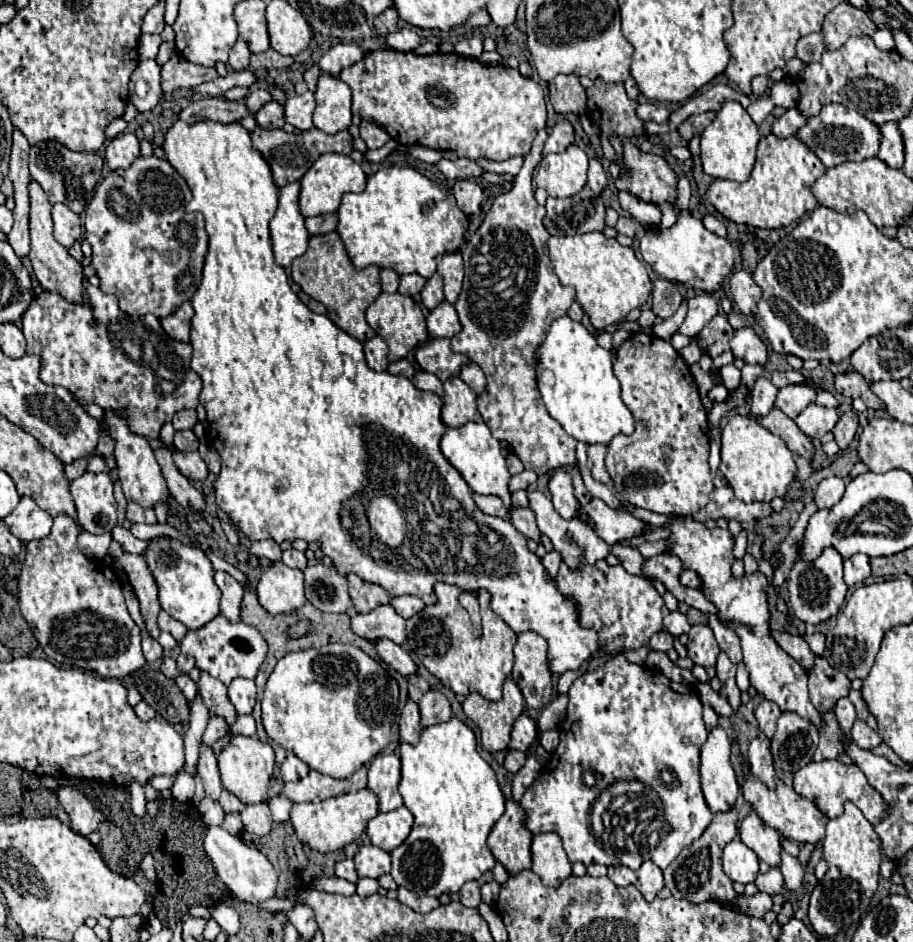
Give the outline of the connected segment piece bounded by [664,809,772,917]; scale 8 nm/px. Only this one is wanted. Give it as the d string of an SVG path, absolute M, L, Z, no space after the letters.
M730 809L728 813L718 813L718 817L706 827L700 839L696 839L690 847L686 847L666 869L664 869L664 881L670 893L676 899L686 899L692 903L704 903L704 901L724 901L734 903L740 911L744 911L750 917L764 917L766 911L772 909L772 897L765 892L758 892L753 896L737 894L732 889L732 881L728 875L722 873L722 849L726 843L730 843L736 837L736 809Z

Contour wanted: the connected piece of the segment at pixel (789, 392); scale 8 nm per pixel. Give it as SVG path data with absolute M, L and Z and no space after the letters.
M806 383L786 385L786 387L778 389L774 407L778 407L790 419L796 419L800 415L800 411L804 411L814 399L816 399L816 391Z

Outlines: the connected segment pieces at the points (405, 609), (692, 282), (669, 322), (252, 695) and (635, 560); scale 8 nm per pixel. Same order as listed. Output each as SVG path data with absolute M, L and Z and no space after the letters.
M402 595L402 597L394 597L390 601L390 605L396 609L396 613L404 619L410 619L412 615L416 615L418 611L422 611L424 603L418 599L418 597L412 597L412 595Z
M681 177L677 185L678 197L676 205L682 209L682 215L670 229L654 227L648 229L640 239L642 259L656 271L658 277L668 279L672 283L682 283L706 293L712 293L722 287L724 279L732 273L734 265L740 261L740 243L732 243L728 237L718 237L704 227L700 219L694 219L686 213L691 198L691 185L686 177Z
M682 301L680 309L678 309L670 319L664 319L662 323L656 323L656 325L652 327L652 331L654 331L658 337L662 337L662 339L670 339L670 337L678 331L678 327L682 325L684 317L686 317L686 303Z
M234 679L228 685L228 699L232 701L232 705L236 707L238 715L246 715L252 713L252 707L256 703L256 685L252 679Z
M620 543L614 545L612 549L614 555L618 555L622 559L622 567L632 573L632 575L642 575L642 563L644 563L644 557L640 555L640 551L636 547L622 547Z

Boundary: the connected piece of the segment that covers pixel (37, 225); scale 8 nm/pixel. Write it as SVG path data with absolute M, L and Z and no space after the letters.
M30 183L30 261L40 285L48 291L60 293L64 299L72 303L84 303L84 289L82 289L82 265L62 247L52 235L52 205L48 203L46 193L38 183Z

